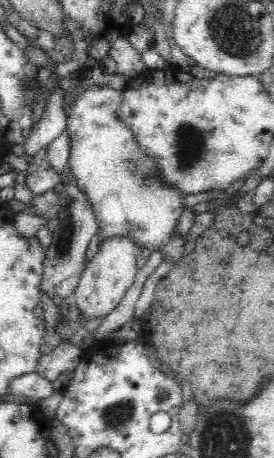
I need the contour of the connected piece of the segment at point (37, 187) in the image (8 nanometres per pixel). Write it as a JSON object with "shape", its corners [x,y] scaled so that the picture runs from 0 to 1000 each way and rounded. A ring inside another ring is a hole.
{"shape":[[[153,323],[128,334],[95,371],[91,395],[120,428],[197,413],[201,404],[230,393],[168,345],[168,325]]]}

